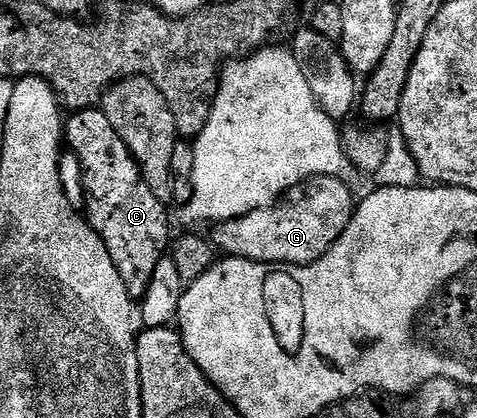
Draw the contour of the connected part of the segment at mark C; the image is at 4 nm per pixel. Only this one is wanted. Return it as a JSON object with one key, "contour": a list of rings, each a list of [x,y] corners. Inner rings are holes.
{"contour":[[[100,109],[73,112],[65,120],[64,139],[69,150],[70,147],[74,150],[74,155],[78,158],[79,165],[82,166],[82,183],[86,186],[84,211],[88,216],[90,226],[104,241],[120,277],[126,283],[128,293],[132,297],[145,295],[156,265],[167,254],[172,243],[170,219],[166,216],[167,204],[161,203],[156,197],[156,193],[152,193],[152,189],[148,189],[146,179],[142,175],[138,163],[132,157],[128,145],[124,145],[120,133],[116,133],[116,129],[112,129],[112,121],[108,121],[108,117]]]}

